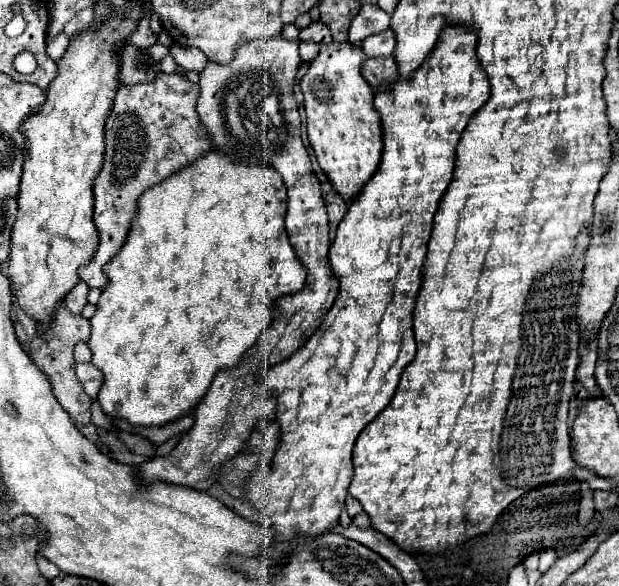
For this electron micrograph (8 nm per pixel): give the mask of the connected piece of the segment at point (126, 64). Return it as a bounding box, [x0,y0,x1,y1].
[120,43,170,85]

